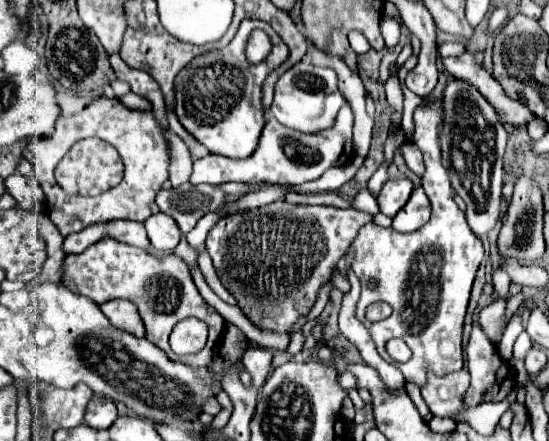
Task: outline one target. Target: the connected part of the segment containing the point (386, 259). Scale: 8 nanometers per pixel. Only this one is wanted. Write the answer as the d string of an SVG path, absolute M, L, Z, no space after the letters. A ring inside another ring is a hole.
M429 103L421 109L415 109L413 119L415 119L413 143L421 149L427 167L423 175L423 189L425 195L431 199L431 219L419 231L407 235L391 227L389 229L379 227L375 223L363 225L353 241L355 249L353 271L361 279L361 299L357 303L357 317L371 331L379 355L385 361L395 363L387 355L385 343L393 337L403 339L409 345L413 357L407 363L395 363L395 367L401 369L407 383L411 381L423 387L427 369L431 369L437 377L443 377L463 367L461 349L463 319L467 311L471 285L485 257L485 251L483 243L469 229L465 213L453 201L453 187L441 165L439 149L439 123L443 119L441 103ZM371 281L375 281L373 287L369 287ZM375 301L385 301L393 307L393 313L379 323L371 323L365 317L365 307Z

